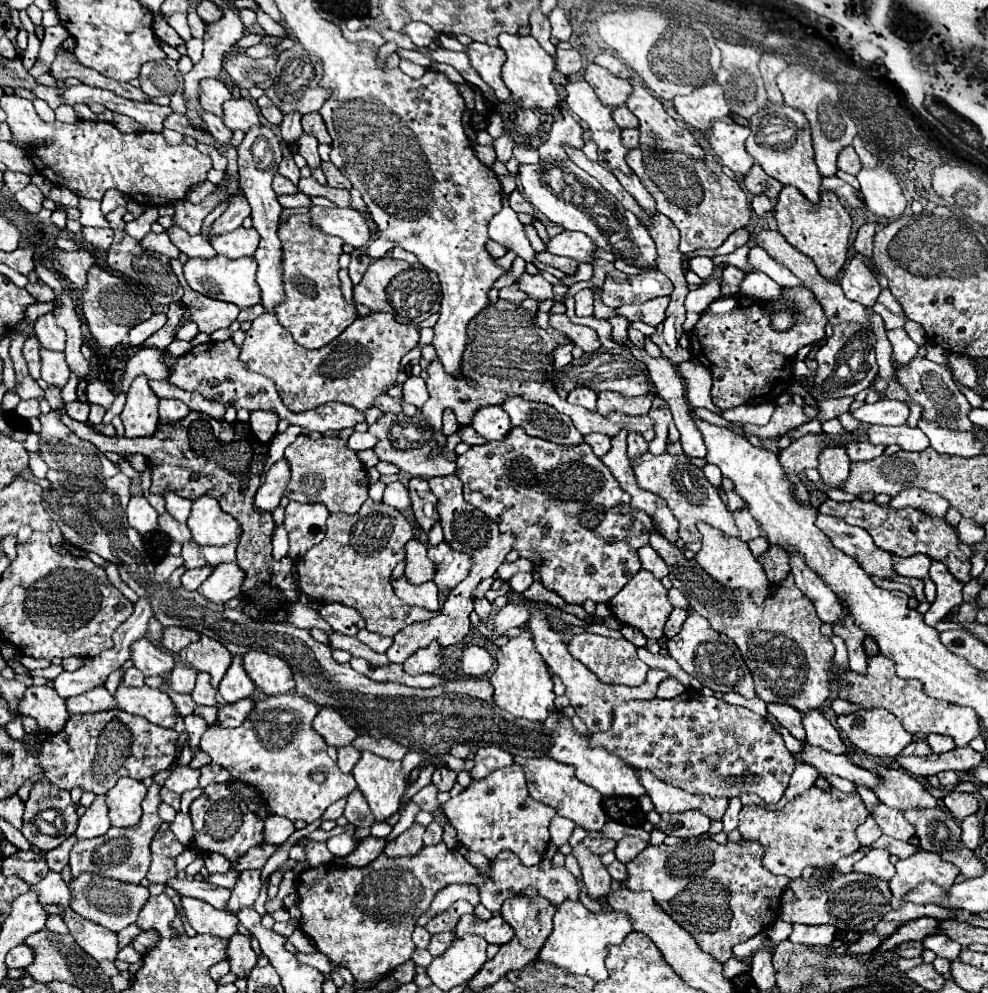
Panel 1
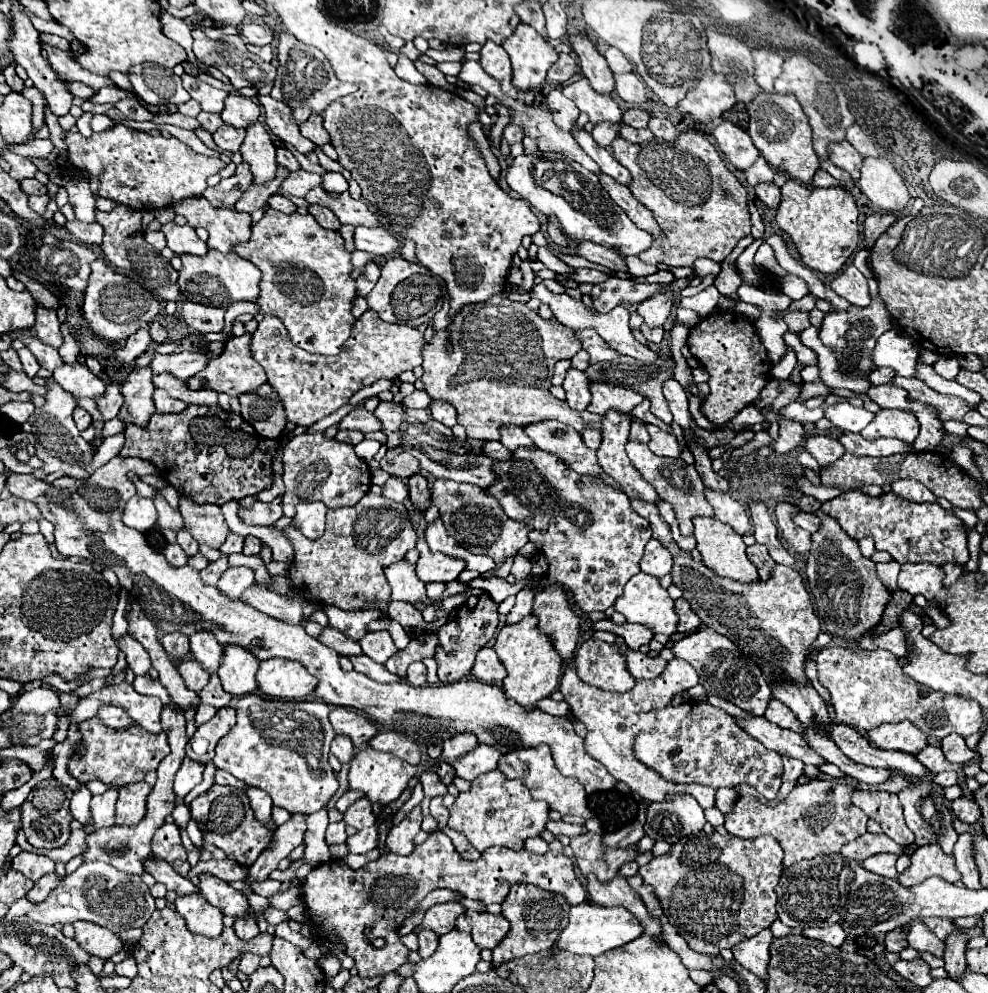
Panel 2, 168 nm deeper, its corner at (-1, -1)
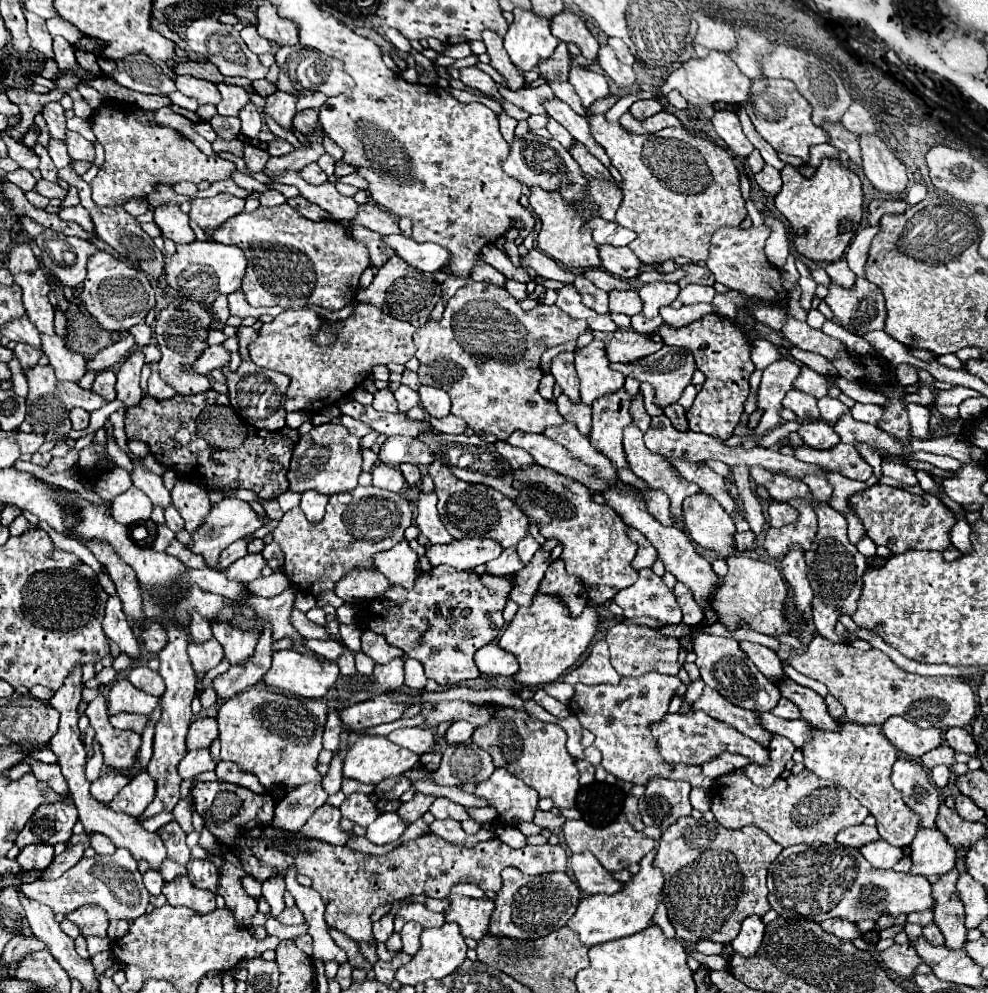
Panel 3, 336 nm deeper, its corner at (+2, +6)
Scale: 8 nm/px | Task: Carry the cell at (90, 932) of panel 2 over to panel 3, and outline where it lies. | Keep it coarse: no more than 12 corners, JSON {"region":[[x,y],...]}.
{"region":[[98,906],[66,916],[86,936],[106,936],[108,918]]}

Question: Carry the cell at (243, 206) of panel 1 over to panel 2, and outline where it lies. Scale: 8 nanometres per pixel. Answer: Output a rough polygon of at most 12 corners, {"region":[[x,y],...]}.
{"region":[[277,165],[275,181],[269,185],[251,185],[235,203],[237,211],[253,213],[263,209],[275,195],[289,171]]}

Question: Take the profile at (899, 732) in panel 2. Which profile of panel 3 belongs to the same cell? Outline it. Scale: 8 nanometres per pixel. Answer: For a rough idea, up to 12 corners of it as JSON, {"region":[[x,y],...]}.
{"region":[[888,718],[884,736],[906,756],[920,758],[942,744],[936,728]]}

